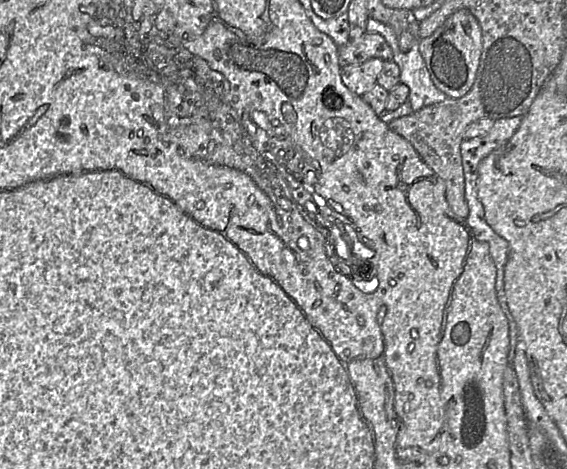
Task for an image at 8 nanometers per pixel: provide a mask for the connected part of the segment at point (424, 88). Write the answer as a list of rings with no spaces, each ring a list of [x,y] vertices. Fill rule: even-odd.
[[[373,18],[367,20],[366,32],[380,34],[391,47],[392,60],[400,68],[400,83],[409,87],[408,102],[413,112],[442,102],[447,98],[434,85],[425,61],[419,52],[419,44],[414,44],[407,53],[403,53],[394,30]]]

